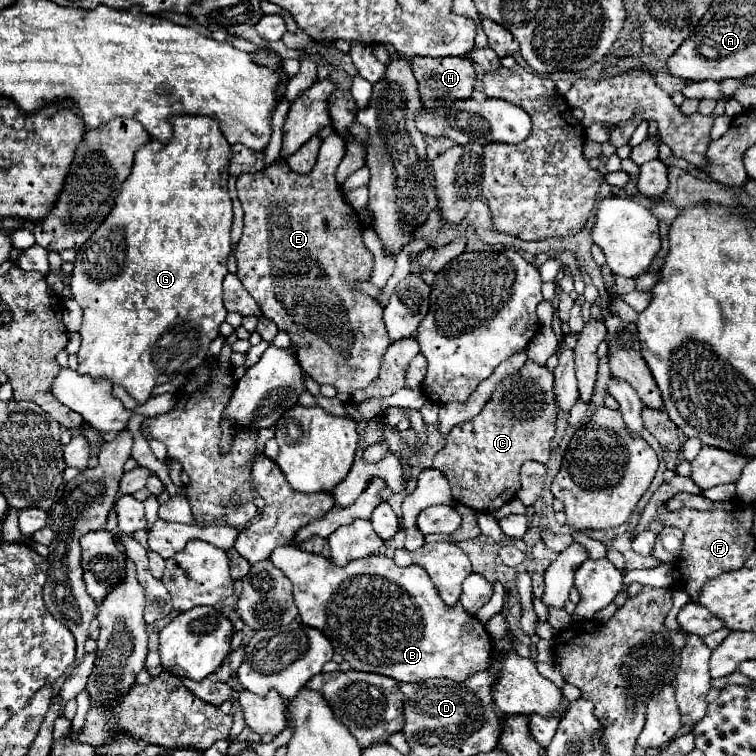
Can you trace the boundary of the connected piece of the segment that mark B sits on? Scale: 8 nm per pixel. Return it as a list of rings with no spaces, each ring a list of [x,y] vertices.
[[[279,546],[273,550],[271,554],[271,562],[275,568],[279,568],[291,582],[293,582],[293,596],[295,596],[295,606],[299,608],[299,614],[301,614],[301,620],[307,624],[307,626],[313,626],[317,630],[321,630],[333,644],[335,652],[343,656],[343,660],[347,660],[351,664],[353,670],[363,670],[363,672],[375,672],[375,674],[385,674],[385,676],[391,676],[399,682],[427,682],[427,680],[433,680],[433,678],[451,678],[455,682],[465,682],[469,676],[473,676],[475,672],[483,672],[489,668],[489,662],[491,662],[491,636],[487,634],[485,626],[473,618],[471,614],[467,614],[463,610],[463,606],[453,606],[451,610],[447,610],[447,606],[443,606],[443,600],[439,598],[439,592],[435,590],[429,574],[419,566],[397,566],[391,558],[383,556],[383,554],[371,554],[371,556],[365,556],[365,558],[359,558],[355,562],[349,562],[347,566],[343,568],[335,568],[333,562],[329,558],[323,558],[323,556],[317,556],[317,554],[307,554],[303,552],[299,546]]]

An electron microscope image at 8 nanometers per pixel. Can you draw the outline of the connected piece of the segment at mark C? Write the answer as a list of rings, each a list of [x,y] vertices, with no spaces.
[[[527,362],[515,376],[507,376],[497,386],[491,400],[475,418],[451,428],[445,446],[433,458],[433,468],[447,476],[455,502],[477,512],[495,514],[519,492],[519,468],[523,462],[537,460],[547,464],[555,418],[553,374],[545,366]]]

